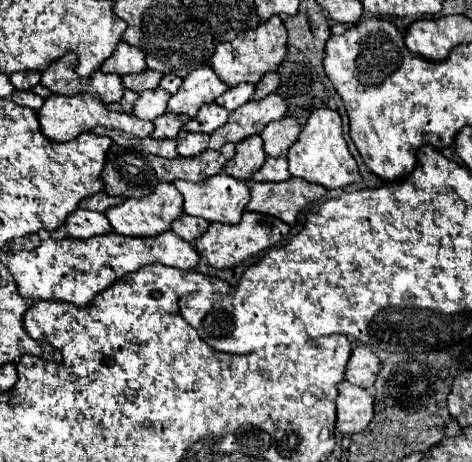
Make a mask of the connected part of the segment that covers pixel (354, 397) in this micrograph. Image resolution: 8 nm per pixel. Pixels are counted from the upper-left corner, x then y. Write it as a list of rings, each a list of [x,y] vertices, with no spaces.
[[[346,380],[338,388],[340,394],[336,398],[336,430],[342,434],[364,432],[374,418],[374,400],[370,390],[348,384]]]

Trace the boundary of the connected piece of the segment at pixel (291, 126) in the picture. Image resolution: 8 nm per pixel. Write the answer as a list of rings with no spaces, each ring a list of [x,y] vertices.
[[[284,116],[280,120],[270,122],[260,134],[262,140],[264,140],[264,152],[268,156],[274,156],[274,158],[286,156],[288,148],[300,136],[300,130],[302,130],[302,126],[292,116]]]

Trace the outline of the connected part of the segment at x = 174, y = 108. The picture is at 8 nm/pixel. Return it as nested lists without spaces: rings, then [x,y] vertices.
[[[204,64],[184,78],[180,90],[168,102],[168,110],[172,114],[188,114],[194,118],[204,102],[214,102],[220,94],[226,92],[226,88],[228,86],[218,80],[216,72]]]

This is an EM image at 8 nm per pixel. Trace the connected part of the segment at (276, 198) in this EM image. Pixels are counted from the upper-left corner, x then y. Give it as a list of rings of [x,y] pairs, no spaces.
[[[290,178],[284,182],[256,182],[250,190],[252,198],[246,210],[270,214],[294,226],[298,214],[308,204],[320,200],[326,192],[326,188],[320,188],[318,184],[308,184],[300,178]]]

